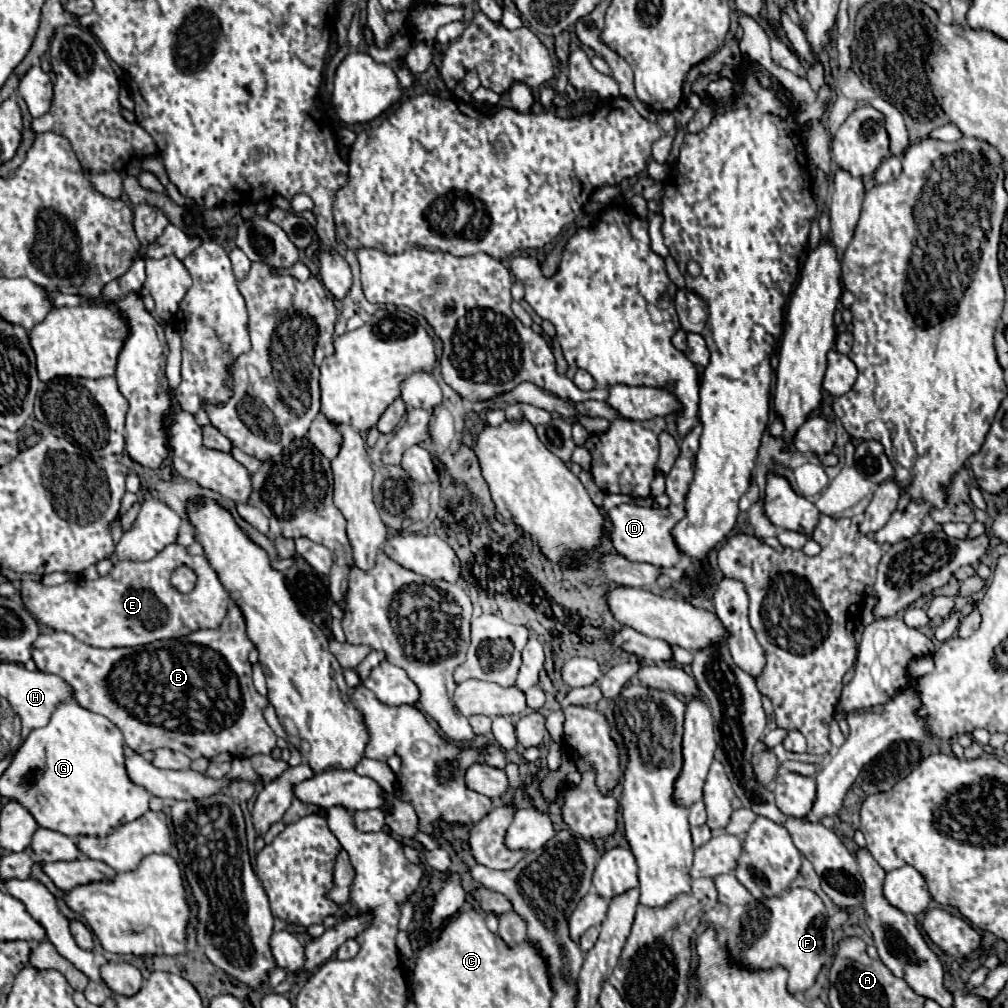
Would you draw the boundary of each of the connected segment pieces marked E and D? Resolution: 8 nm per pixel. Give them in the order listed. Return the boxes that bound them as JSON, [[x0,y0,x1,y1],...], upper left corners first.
[[21,544,231,648],[607,504,685,568]]

